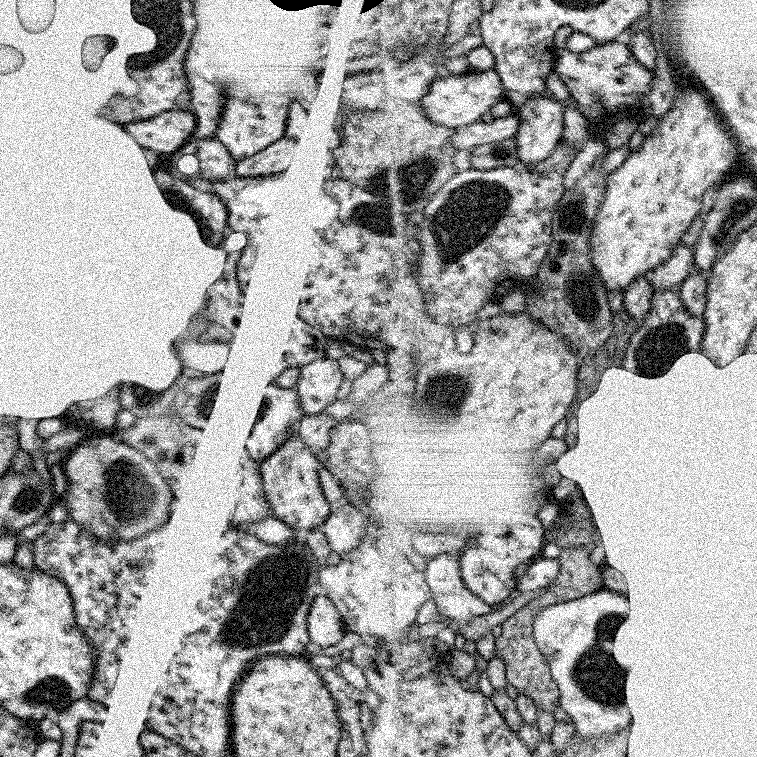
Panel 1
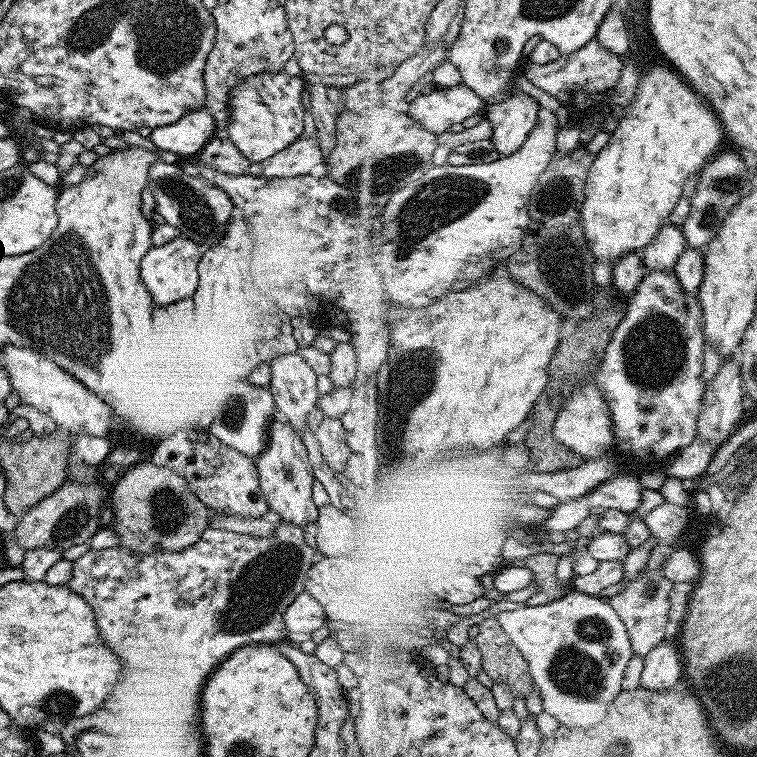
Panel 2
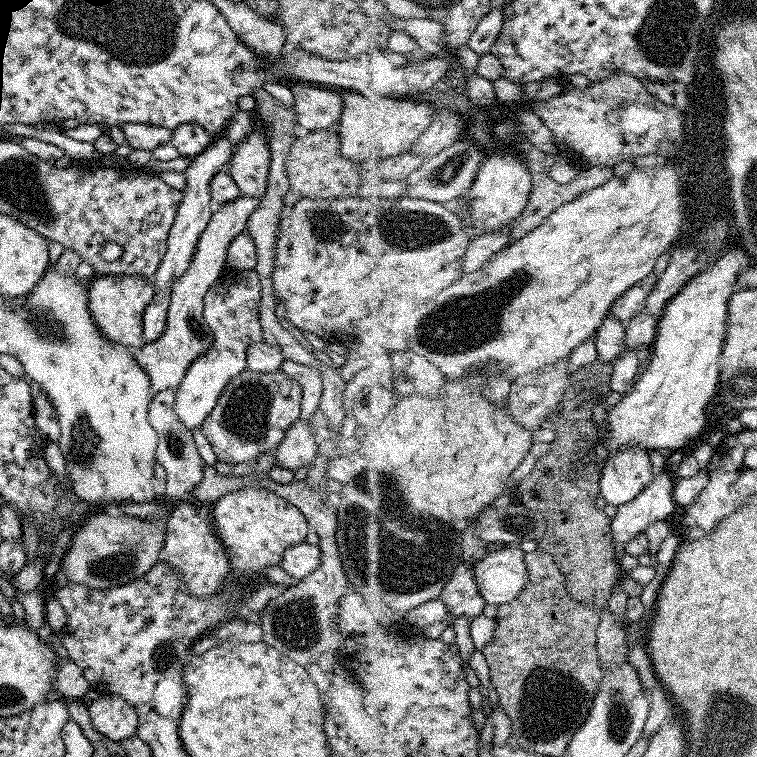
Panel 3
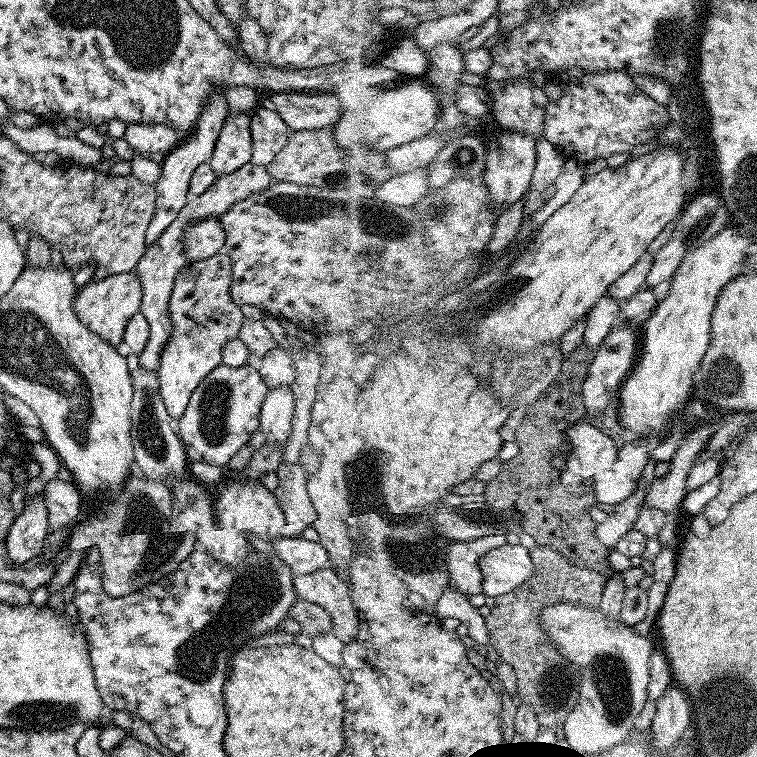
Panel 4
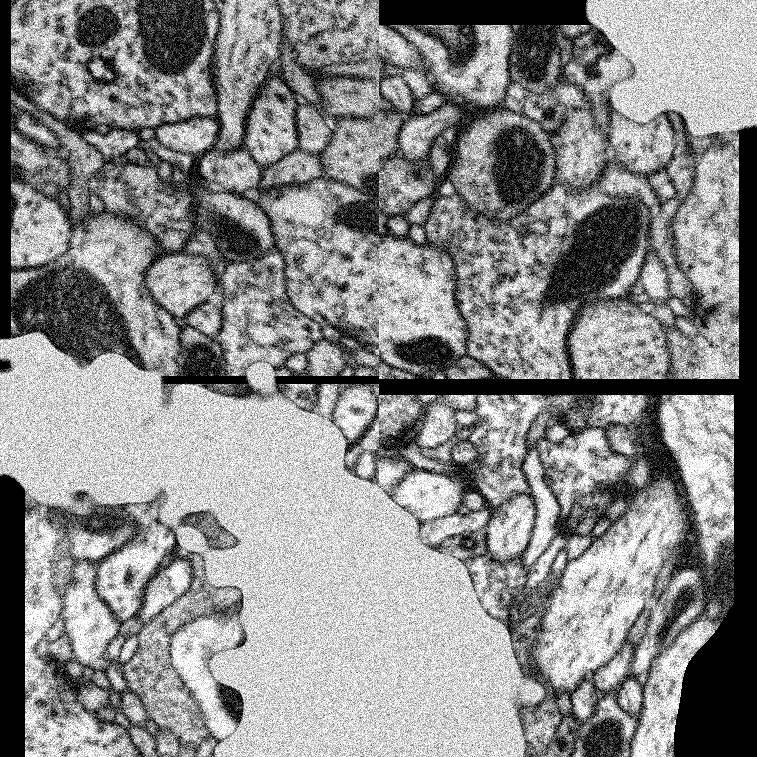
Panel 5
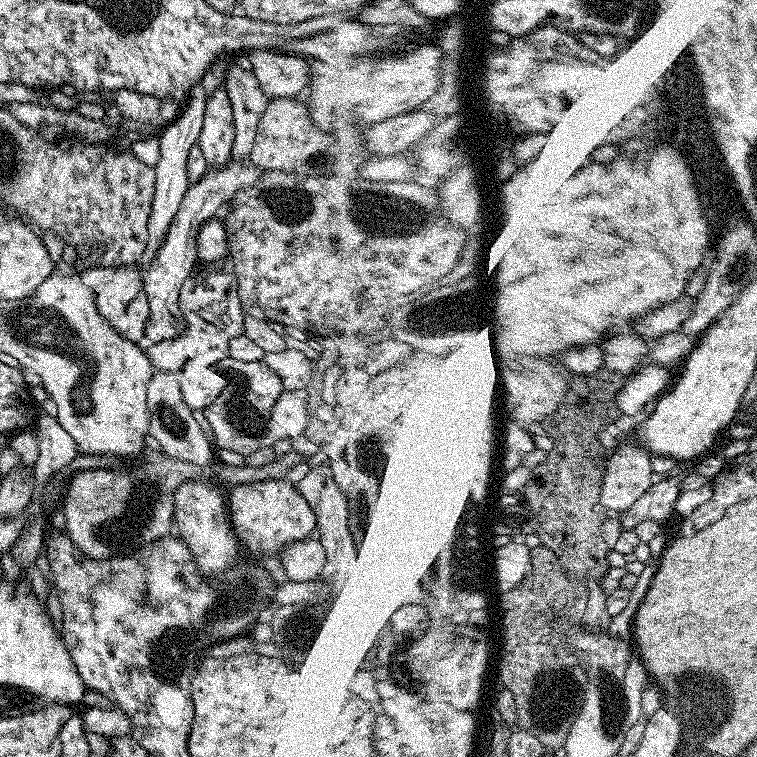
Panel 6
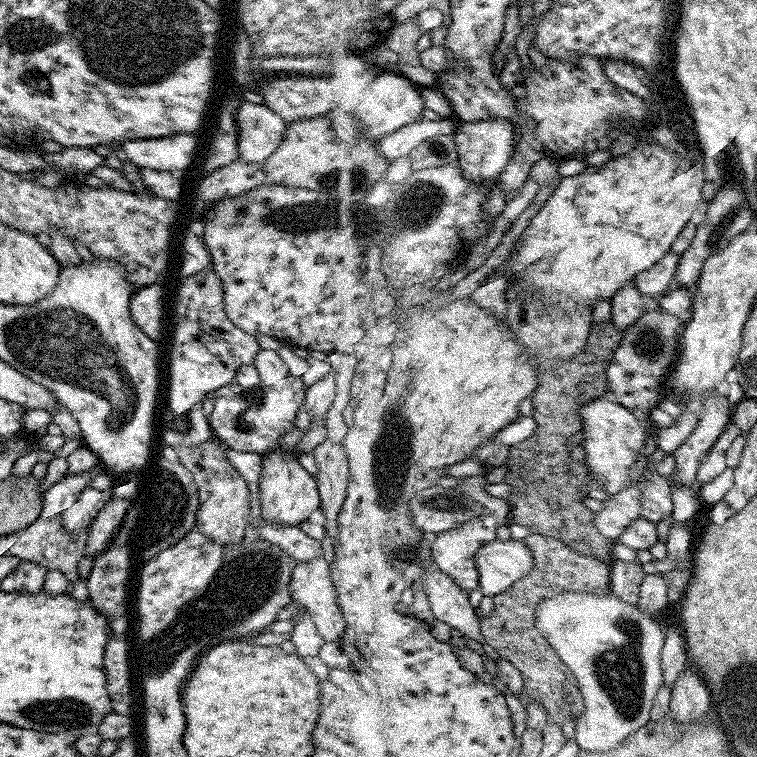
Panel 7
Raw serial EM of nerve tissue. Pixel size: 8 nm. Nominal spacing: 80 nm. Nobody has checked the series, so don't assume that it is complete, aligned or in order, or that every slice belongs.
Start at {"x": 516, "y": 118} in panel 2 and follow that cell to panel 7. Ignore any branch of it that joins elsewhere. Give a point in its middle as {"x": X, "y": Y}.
{"x": 485, "y": 147}

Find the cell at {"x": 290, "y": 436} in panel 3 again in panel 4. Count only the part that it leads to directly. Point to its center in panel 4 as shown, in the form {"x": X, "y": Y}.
{"x": 275, "y": 421}

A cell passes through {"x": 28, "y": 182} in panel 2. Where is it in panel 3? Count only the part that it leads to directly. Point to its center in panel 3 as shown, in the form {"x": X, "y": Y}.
{"x": 4, "y": 256}

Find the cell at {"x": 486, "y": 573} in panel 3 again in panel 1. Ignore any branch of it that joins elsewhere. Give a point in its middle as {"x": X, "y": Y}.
{"x": 543, "y": 573}

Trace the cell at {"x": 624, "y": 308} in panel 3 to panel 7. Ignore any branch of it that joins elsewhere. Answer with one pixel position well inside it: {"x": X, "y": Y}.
{"x": 655, "y": 285}

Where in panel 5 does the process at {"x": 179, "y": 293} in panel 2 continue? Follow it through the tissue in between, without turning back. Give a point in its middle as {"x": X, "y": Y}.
{"x": 179, "y": 282}

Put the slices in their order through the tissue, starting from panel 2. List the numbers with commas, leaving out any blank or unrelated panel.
2, 1, 5, 7, 4, 6, 3

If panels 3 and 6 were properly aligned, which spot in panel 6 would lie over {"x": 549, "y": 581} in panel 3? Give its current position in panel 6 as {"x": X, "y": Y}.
{"x": 547, "y": 572}

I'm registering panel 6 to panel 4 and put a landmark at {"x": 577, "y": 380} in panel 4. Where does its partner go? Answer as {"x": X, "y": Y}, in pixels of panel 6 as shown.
{"x": 603, "y": 390}

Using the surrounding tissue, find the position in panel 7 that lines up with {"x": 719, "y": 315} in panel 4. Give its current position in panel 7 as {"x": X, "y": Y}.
{"x": 750, "y": 324}

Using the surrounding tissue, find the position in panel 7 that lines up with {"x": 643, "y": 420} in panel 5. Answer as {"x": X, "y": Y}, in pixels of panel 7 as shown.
{"x": 647, "y": 48}

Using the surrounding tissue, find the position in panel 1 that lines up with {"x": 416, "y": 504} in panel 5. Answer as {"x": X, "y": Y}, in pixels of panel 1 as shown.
{"x": 440, "y": 114}

